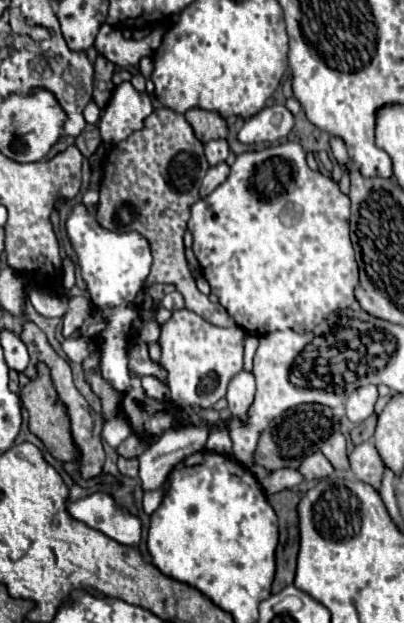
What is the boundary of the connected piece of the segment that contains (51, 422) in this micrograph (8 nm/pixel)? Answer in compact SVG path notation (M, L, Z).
M37 365L37 377L31 379L23 389L21 389L21 403L23 407L29 411L29 429L33 435L37 435L43 445L47 447L47 451L59 459L59 461L75 461L77 459L77 449L73 445L73 437L69 431L69 419L65 413L65 407L61 405L57 391L53 389L51 377L49 377L49 369L45 369L45 365Z

